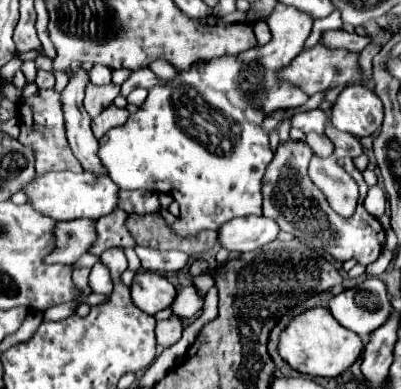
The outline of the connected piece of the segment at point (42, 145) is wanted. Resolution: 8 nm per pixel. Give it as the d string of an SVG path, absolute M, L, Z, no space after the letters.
M41 89L37 97L27 99L21 105L21 133L19 141L25 147L31 147L35 153L35 171L37 175L45 175L49 171L83 171L81 163L77 163L75 155L69 149L69 143L65 139L65 129L63 129L63 115L61 115L61 103L59 103L59 93L53 89Z

